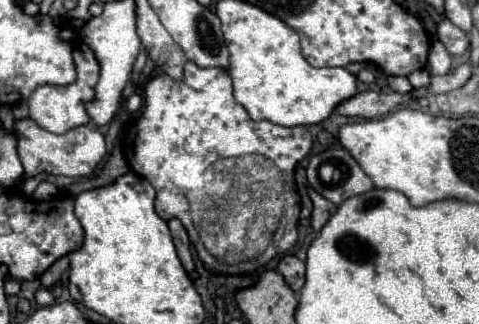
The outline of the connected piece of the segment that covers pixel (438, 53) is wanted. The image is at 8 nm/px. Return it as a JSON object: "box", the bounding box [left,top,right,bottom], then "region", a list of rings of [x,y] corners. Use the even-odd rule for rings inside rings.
{"box":[426,41,452,75],"region":[[[440,41],[432,43],[426,69],[428,69],[430,75],[446,75],[446,73],[452,69],[452,57],[450,57],[450,53],[444,49],[444,45],[440,45]]]}

